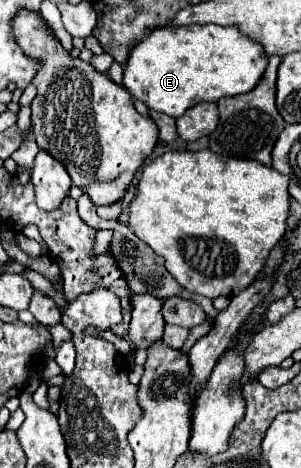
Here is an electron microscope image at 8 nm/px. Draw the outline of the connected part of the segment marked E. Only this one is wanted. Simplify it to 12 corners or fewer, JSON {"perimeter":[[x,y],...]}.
{"perimeter":[[237,26],[157,28],[123,86],[179,118],[267,68]]}

